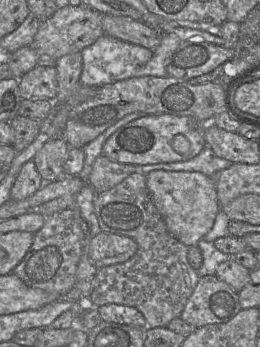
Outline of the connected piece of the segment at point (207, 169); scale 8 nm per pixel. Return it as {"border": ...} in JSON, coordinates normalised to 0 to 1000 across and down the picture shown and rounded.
{"border":[[[788,427],[750,452],[658,470],[604,470],[569,476],[531,476],[512,499],[565,504],[581,493],[712,493],[769,496],[804,510],[823,507],[835,496],[881,484],[896,473],[892,464],[838,452],[812,427]]]}

